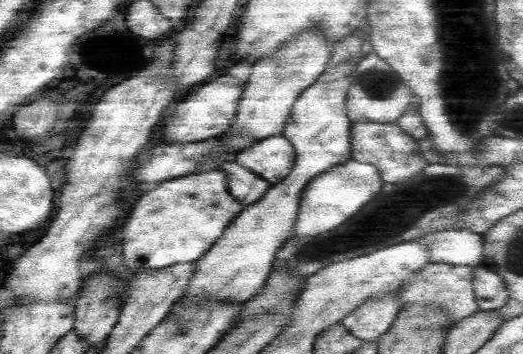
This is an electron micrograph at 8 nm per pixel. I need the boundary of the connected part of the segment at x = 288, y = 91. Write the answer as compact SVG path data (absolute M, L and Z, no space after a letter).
M305 32L299 38L285 44L285 48L277 52L271 60L257 64L257 68L253 70L253 76L243 88L243 94L237 102L237 112L229 128L225 128L225 132L221 132L215 138L213 152L239 154L239 152L245 152L247 148L253 148L259 142L259 138L265 140L273 134L279 136L291 118L297 98L303 94L305 88L313 86L317 78L325 72L325 68L329 66L331 54L333 50L327 48L321 34Z

